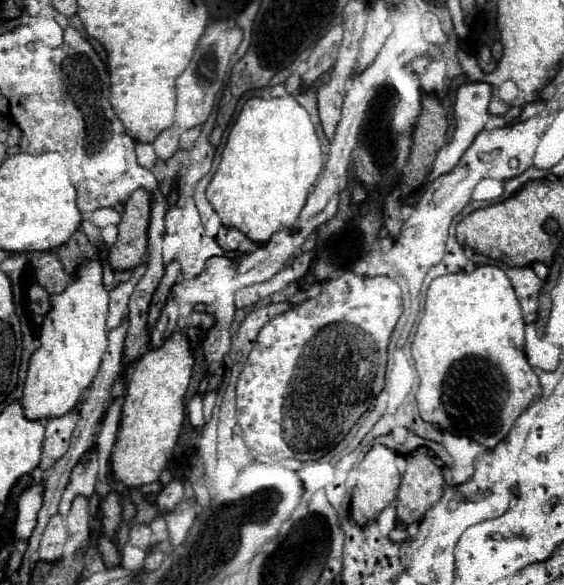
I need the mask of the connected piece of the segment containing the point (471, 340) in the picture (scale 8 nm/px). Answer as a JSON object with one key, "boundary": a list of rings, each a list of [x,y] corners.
{"boundary":[[[479,266],[471,274],[457,272],[431,282],[411,354],[419,374],[421,418],[439,430],[467,436],[487,450],[509,436],[515,420],[541,392],[539,378],[525,356],[519,300],[497,266]]]}

